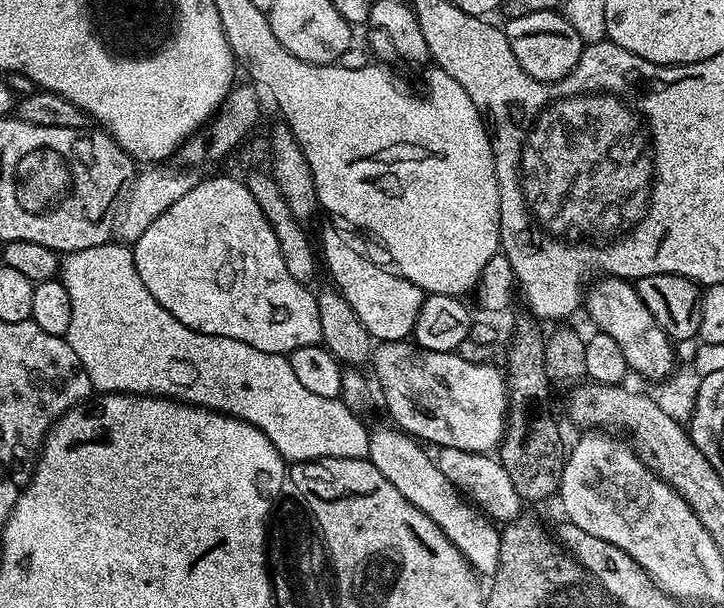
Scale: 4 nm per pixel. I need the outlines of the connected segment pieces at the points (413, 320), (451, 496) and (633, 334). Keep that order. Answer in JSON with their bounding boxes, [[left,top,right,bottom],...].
[[318,224,425,341],[366,426,501,576],[586,278,677,382]]

